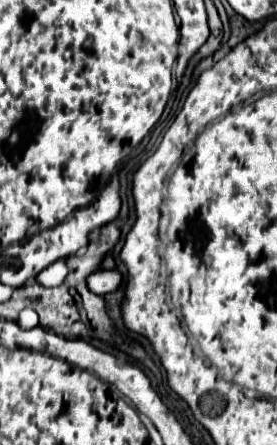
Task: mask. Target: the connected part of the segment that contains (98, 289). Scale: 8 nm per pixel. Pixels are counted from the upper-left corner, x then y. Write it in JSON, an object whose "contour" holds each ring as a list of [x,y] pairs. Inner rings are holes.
{"contour":[[[97,269],[95,273],[89,275],[87,279],[87,287],[89,291],[93,291],[95,295],[105,295],[115,291],[121,285],[121,275],[119,271],[105,271],[105,269]]]}

